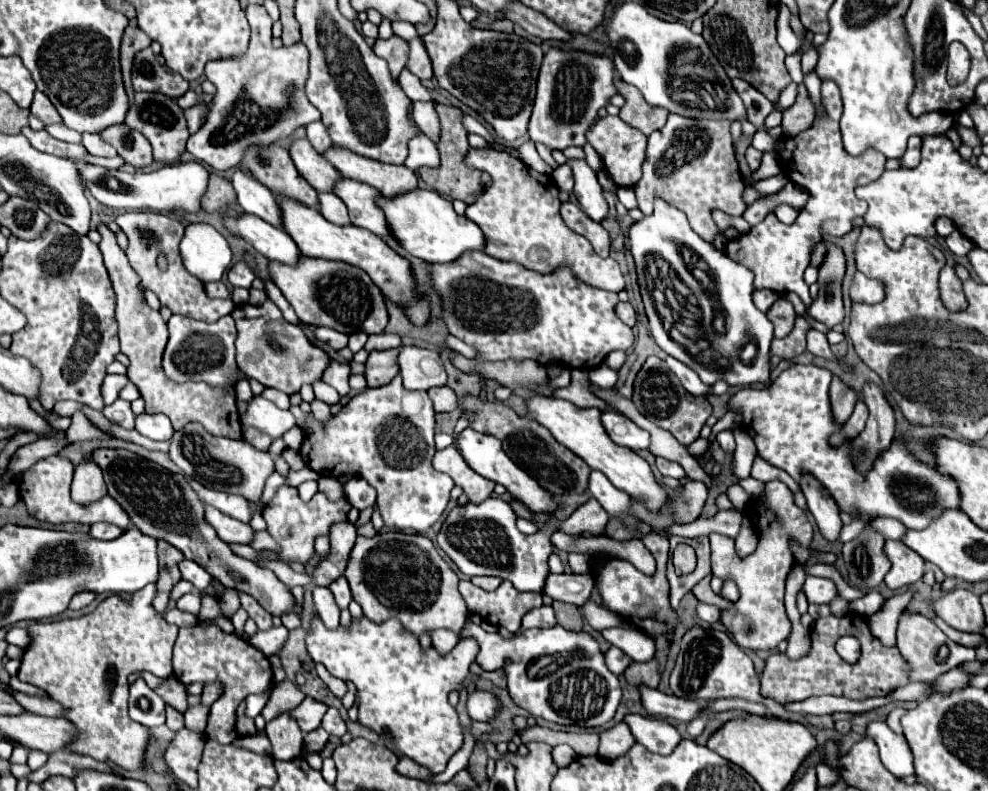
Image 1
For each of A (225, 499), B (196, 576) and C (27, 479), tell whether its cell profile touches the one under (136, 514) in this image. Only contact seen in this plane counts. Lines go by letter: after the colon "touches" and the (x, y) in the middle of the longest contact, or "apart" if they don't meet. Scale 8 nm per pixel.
A: touches (194, 492)
B: touches (199, 565)
C: touches (121, 508)

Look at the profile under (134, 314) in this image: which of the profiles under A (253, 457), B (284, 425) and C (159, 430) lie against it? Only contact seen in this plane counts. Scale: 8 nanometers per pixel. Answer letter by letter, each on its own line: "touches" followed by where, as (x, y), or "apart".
A: touches (208, 431)
B: touches (240, 422)
C: touches (164, 414)

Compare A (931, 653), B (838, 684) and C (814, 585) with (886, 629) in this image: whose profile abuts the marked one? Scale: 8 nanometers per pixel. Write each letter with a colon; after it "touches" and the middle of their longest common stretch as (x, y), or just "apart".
A: touches (897, 627)
B: touches (877, 636)
C: apart

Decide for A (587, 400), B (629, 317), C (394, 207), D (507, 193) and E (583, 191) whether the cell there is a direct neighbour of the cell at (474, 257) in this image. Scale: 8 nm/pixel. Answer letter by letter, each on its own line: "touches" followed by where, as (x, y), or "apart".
A: touches (580, 368)
B: touches (620, 317)
C: touches (456, 258)
D: touches (550, 272)
E: apart

